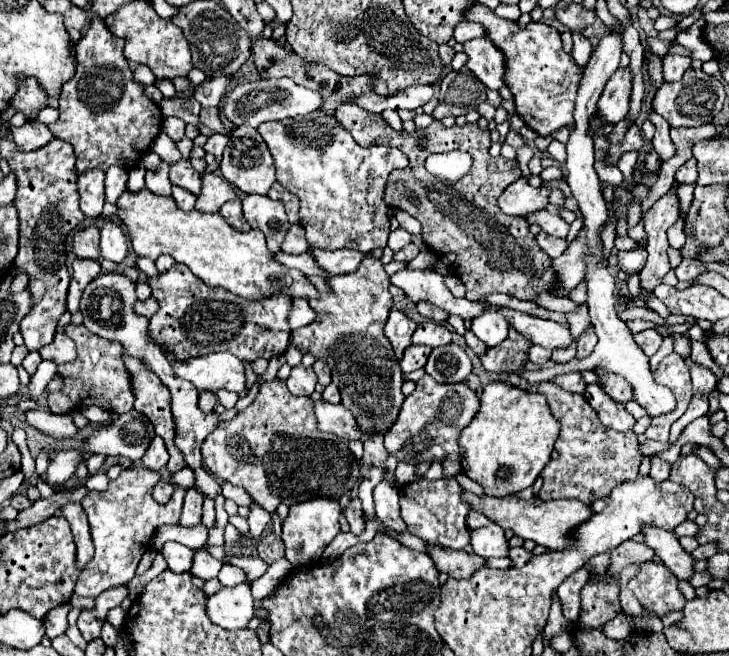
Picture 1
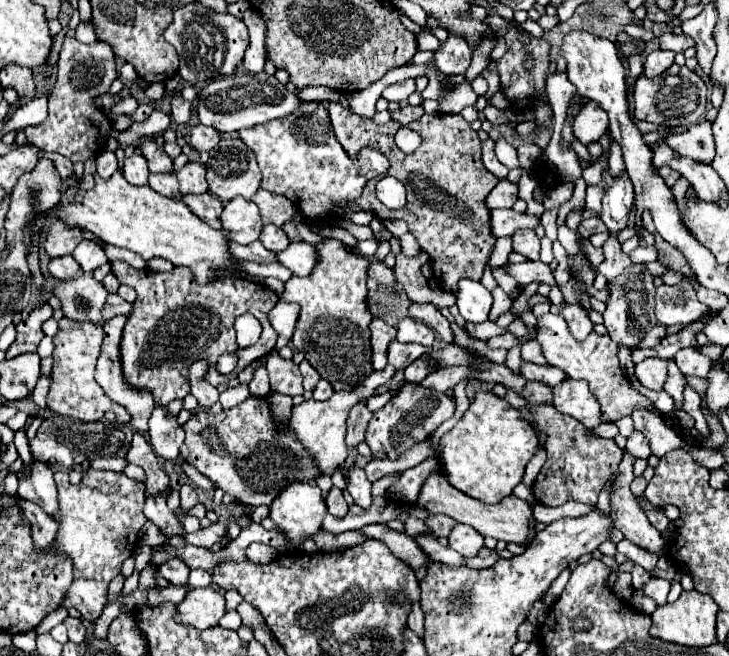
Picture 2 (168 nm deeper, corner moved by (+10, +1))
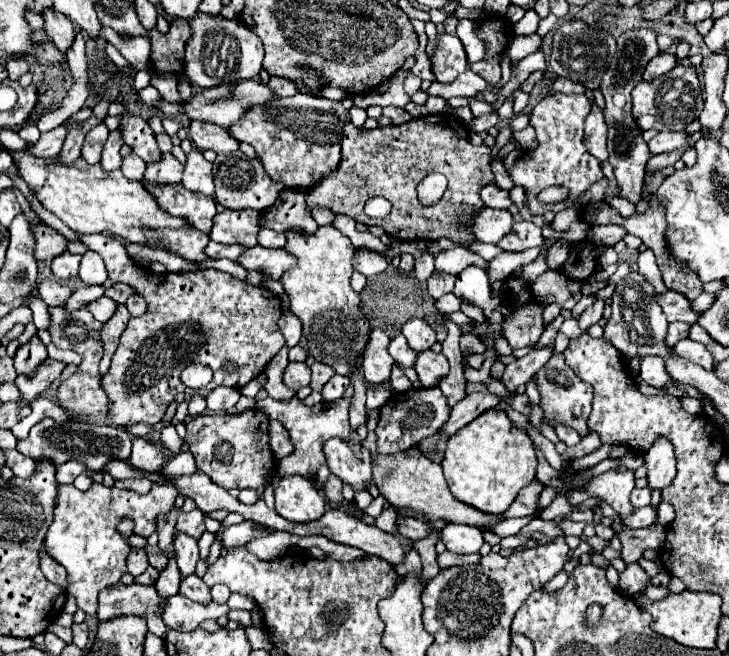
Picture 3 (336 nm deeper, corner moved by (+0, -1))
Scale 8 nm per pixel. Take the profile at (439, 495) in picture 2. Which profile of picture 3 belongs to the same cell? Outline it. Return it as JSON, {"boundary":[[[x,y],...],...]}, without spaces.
{"boundary":[[[416,448],[398,452],[398,454],[374,454],[374,456],[370,456],[370,460],[372,460],[374,482],[380,490],[380,494],[392,506],[408,506],[412,510],[424,512],[430,522],[448,520],[448,522],[458,522],[458,524],[480,526],[480,524],[496,524],[500,520],[500,516],[480,514],[478,510],[472,510],[470,506],[464,506],[464,502],[456,502],[452,498],[446,482],[444,482],[442,466],[428,460]]]}

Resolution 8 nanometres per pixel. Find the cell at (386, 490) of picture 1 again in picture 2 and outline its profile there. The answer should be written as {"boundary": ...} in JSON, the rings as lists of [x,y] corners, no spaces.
{"boundary":[[[356,468],[356,470],[350,470],[350,480],[348,480],[348,492],[352,494],[354,502],[360,506],[360,508],[370,508],[372,506],[372,482],[366,478],[366,474],[362,472],[362,468]]]}

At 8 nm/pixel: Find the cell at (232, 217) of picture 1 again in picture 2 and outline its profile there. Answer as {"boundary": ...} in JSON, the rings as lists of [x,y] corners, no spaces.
{"boundary":[[[200,194],[200,196],[178,196],[178,200],[184,200],[188,204],[188,208],[192,208],[192,212],[196,216],[200,216],[210,228],[222,228],[220,222],[220,214],[224,204],[214,196],[214,194]]]}

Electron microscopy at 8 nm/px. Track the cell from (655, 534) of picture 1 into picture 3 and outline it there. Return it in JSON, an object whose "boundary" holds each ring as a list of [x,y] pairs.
{"boundary":[[[618,466],[596,476],[584,490],[568,492],[566,498],[572,506],[578,506],[588,498],[602,498],[616,510],[618,516],[628,516],[634,510],[628,500],[632,490],[634,490],[634,472]]]}

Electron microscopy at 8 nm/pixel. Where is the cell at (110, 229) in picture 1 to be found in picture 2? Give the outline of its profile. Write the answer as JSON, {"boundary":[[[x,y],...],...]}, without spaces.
{"boundary":[[[82,240],[82,242],[76,246],[76,250],[72,252],[72,256],[76,258],[76,262],[78,262],[78,264],[82,266],[82,270],[86,270],[86,272],[92,272],[92,270],[96,270],[98,266],[102,266],[102,264],[108,262],[102,244],[96,242],[96,240]]]}

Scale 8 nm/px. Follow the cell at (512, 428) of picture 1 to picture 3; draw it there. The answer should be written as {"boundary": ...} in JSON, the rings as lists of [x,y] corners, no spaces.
{"boundary":[[[492,408],[450,436],[442,468],[456,500],[486,514],[502,514],[516,500],[520,488],[534,480],[536,452],[530,436],[514,428],[506,412]]]}

